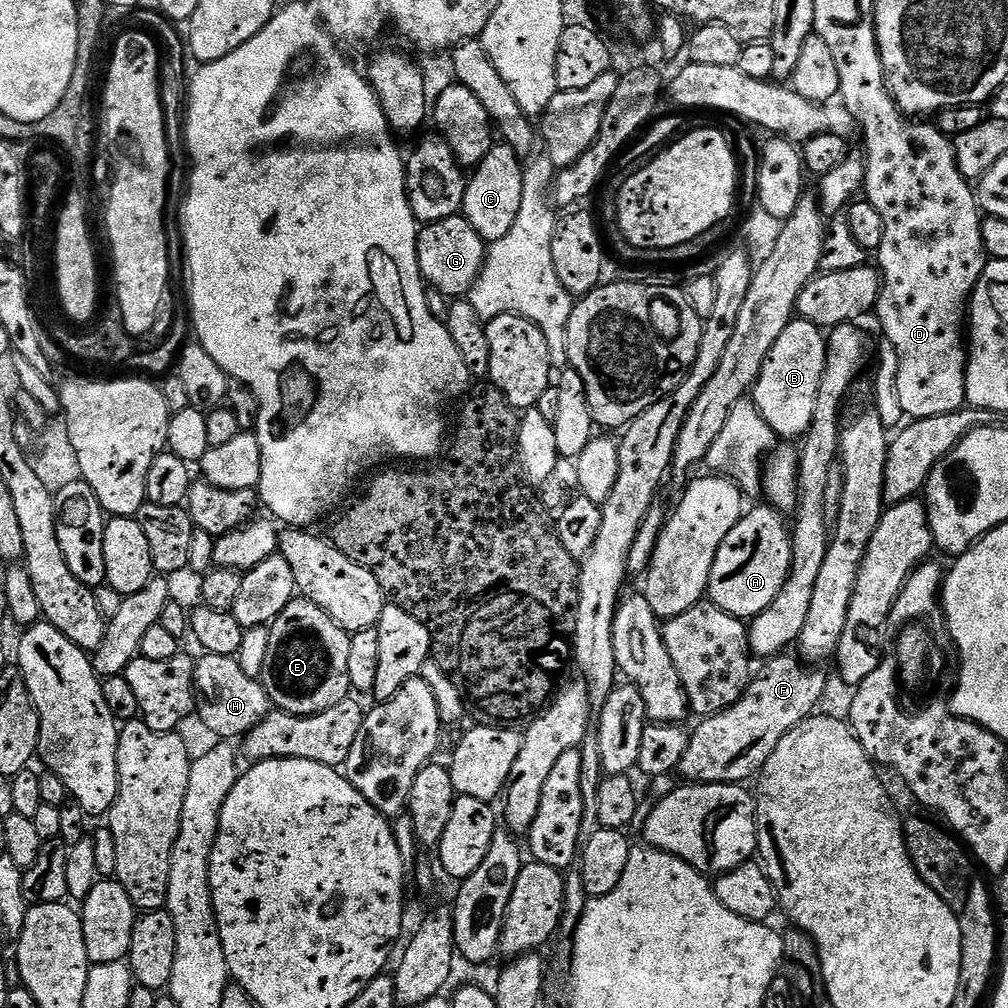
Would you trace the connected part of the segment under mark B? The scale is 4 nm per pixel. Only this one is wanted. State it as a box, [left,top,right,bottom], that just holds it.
[750,318,828,437]

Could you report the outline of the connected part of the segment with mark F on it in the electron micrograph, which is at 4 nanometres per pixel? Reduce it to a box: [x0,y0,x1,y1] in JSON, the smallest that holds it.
[678,654,829,784]

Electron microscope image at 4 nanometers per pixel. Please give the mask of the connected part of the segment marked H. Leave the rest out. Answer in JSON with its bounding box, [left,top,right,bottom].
[196,654,273,738]

